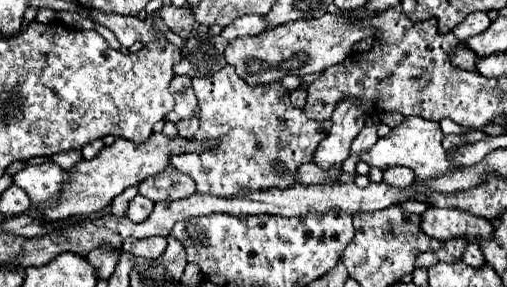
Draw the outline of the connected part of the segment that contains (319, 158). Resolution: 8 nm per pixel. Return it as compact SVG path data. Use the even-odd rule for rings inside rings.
M341 101L333 111L331 123L331 131L319 143L313 157L313 163L317 163L325 171L331 167L341 167L349 157L351 143L363 129L365 117L355 101Z

